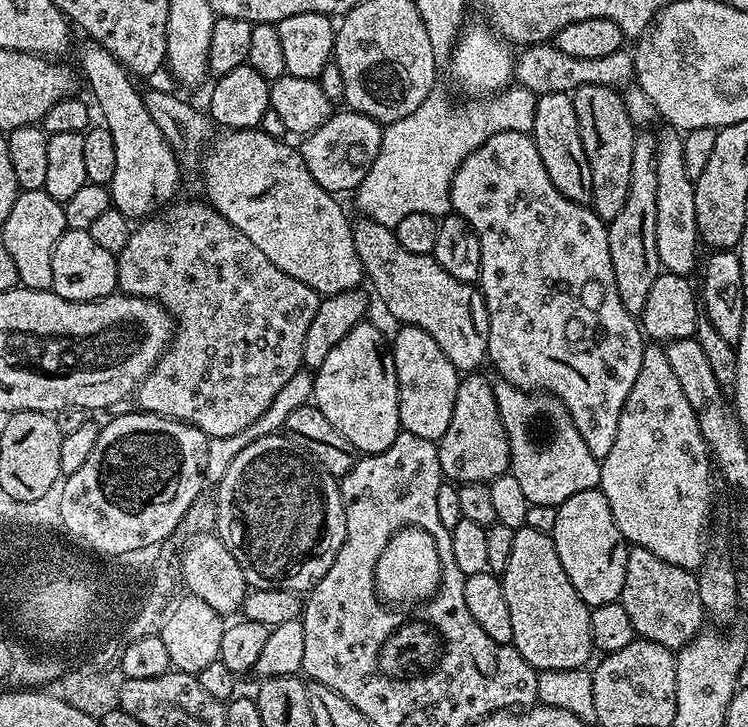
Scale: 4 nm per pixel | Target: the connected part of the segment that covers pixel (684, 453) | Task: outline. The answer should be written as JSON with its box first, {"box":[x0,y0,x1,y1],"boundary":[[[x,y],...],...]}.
{"box":[600,343,714,570],"boundary":[[[649,343],[642,354],[642,370],[638,370],[638,378],[634,378],[626,406],[622,406],[614,446],[610,454],[600,460],[600,493],[610,502],[610,514],[614,514],[618,530],[631,547],[650,550],[650,554],[662,558],[662,562],[696,570],[706,553],[704,535],[712,516],[712,476],[714,480],[714,464],[708,443],[700,433],[698,418],[686,400],[664,348],[659,343]]]}

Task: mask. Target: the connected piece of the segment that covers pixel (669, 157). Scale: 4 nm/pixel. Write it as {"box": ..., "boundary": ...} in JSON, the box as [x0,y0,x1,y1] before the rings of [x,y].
{"box":[655,130,702,277],"boundary":[[[667,130],[668,132],[659,133],[656,141],[656,169],[658,170],[658,227],[656,230],[655,240],[658,245],[658,258],[660,259],[660,267],[665,272],[672,272],[674,275],[691,277],[691,272],[698,268],[698,260],[696,264],[696,251],[702,248],[702,241],[698,234],[698,213],[694,211],[694,190],[696,189],[694,181],[690,178],[690,174],[686,174],[686,162],[682,159],[682,146],[684,145],[683,135],[676,130]]]}

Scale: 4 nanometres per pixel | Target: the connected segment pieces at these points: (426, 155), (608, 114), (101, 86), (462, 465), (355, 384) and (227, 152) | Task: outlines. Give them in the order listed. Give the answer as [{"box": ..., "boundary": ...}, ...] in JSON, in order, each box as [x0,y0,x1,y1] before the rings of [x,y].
[{"box":[354,86,536,229],"boundary":[[[512,86],[495,98],[468,98],[465,104],[451,104],[440,90],[433,90],[414,114],[384,128],[378,158],[354,192],[359,215],[390,229],[406,214],[449,215],[452,200],[448,191],[458,166],[494,134],[531,133],[536,97],[535,92]]]},{"box":[571,85,637,222],"boundary":[[[582,85],[571,93],[574,114],[578,114],[578,130],[582,138],[582,150],[590,162],[590,174],[594,182],[592,191],[593,212],[607,222],[618,218],[618,210],[626,206],[626,194],[630,190],[630,162],[634,162],[634,142],[637,125],[626,114],[624,97],[610,85]]]},{"box":[78,41,182,220],"boundary":[[[96,41],[83,43],[78,62],[102,112],[103,125],[110,130],[114,154],[117,155],[114,178],[108,185],[113,207],[129,220],[145,219],[173,201],[182,169],[146,109],[143,93],[134,87],[135,81],[128,70]]]},{"box":[438,374,512,485],"boundary":[[[468,374],[461,379],[450,426],[446,426],[446,434],[438,442],[441,473],[457,485],[488,484],[505,475],[512,462],[510,442],[494,398],[493,381],[480,375]]]},{"box":[312,322,400,455],"boundary":[[[361,322],[326,354],[326,362],[315,369],[312,381],[312,400],[316,408],[322,410],[334,428],[342,437],[349,438],[359,453],[372,455],[386,450],[394,442],[400,431],[400,395],[398,394],[398,378],[394,370],[394,358],[389,341],[369,322]]]},{"box":[202,128,366,296],"boundary":[[[254,128],[220,135],[213,139],[202,160],[207,203],[242,230],[278,270],[310,286],[317,296],[359,289],[366,277],[358,250],[354,250],[350,219],[336,201],[339,199],[314,182],[299,151]]]}]

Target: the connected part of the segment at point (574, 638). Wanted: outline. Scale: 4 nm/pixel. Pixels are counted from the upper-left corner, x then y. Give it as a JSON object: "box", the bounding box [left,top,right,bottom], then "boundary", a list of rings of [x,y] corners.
{"box":[502,527,594,673],"boundary":[[[526,527],[516,529],[514,547],[510,549],[510,562],[506,562],[502,583],[506,602],[510,606],[510,623],[514,625],[511,643],[518,650],[518,654],[522,654],[522,658],[526,658],[526,662],[530,662],[530,666],[537,673],[584,668],[587,660],[594,656],[590,609],[582,602],[578,590],[574,590],[570,578],[566,578],[566,570],[562,570],[558,550],[554,550],[554,542],[549,533]]]}

